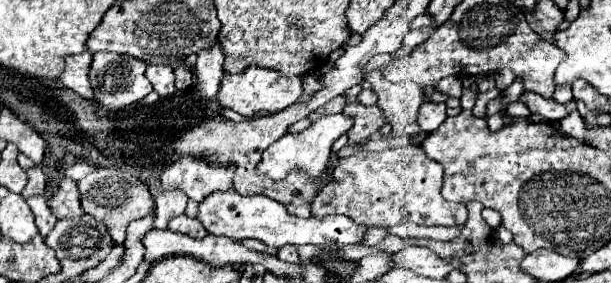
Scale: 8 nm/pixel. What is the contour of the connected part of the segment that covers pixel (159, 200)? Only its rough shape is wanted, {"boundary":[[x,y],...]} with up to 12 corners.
{"boundary":[[150,189],[156,201],[154,227],[166,229],[172,217],[186,209],[188,197],[180,189],[168,193]]}

